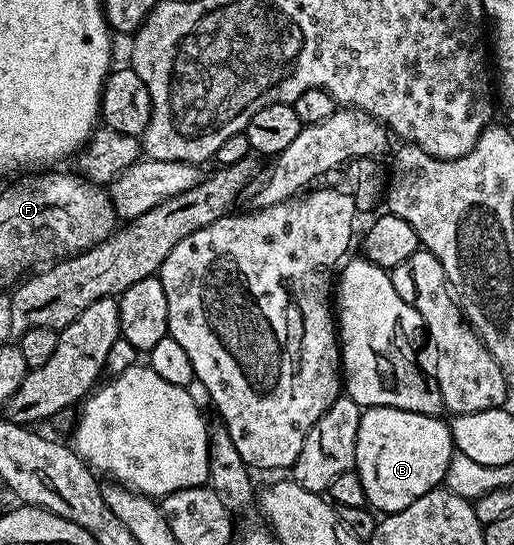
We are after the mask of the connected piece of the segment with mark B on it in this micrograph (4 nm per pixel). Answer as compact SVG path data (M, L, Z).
M370 406L360 415L356 441L357 476L366 488L367 505L381 515L393 514L418 500L426 492L437 489L444 482L448 465L454 453L452 427L443 417L418 412L406 412L389 406Z

